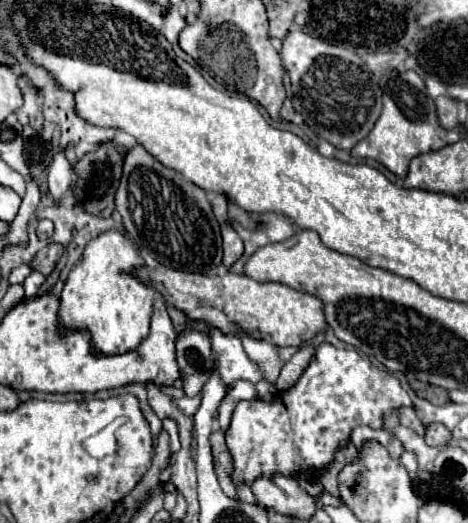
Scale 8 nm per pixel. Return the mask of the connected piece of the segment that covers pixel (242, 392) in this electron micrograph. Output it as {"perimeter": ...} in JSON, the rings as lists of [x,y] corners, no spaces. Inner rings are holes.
{"perimeter":[[[239,381],[235,383],[235,387],[231,387],[227,391],[227,395],[223,397],[223,413],[219,411],[219,425],[225,431],[229,427],[231,421],[231,413],[235,409],[235,405],[243,399],[257,399],[257,391],[255,391],[255,383],[247,383],[247,381]]]}

